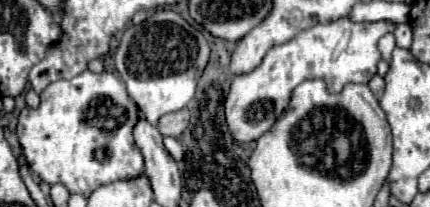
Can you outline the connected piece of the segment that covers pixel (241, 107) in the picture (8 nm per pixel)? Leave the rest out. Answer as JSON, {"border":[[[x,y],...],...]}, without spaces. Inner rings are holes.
{"border":[[[340,18],[336,22],[316,24],[300,32],[290,42],[270,48],[258,68],[232,80],[228,96],[224,98],[228,132],[232,132],[232,138],[240,144],[258,140],[282,114],[292,90],[308,78],[324,78],[330,92],[340,92],[342,86],[348,82],[368,84],[370,78],[376,74],[376,64],[380,60],[378,38],[392,30],[394,26],[390,22],[368,24]]]}

